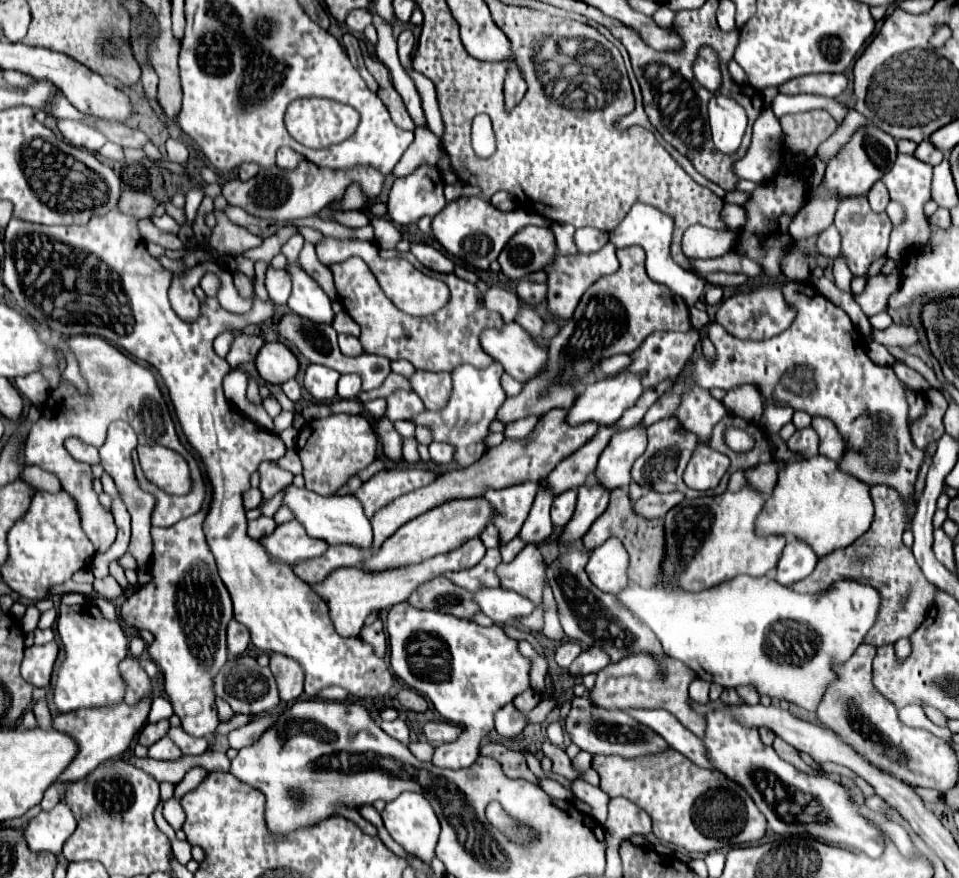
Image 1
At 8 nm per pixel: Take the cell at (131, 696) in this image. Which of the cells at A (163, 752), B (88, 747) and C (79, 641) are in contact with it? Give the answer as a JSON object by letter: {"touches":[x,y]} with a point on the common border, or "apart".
{"A":"apart","B":{"touches":[138,703]},"C":{"touches":[123,676]}}

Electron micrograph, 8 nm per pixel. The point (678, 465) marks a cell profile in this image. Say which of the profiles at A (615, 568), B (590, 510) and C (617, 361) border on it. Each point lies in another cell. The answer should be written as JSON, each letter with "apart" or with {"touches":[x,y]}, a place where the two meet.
{"A":"apart","B":"apart","C":"apart"}

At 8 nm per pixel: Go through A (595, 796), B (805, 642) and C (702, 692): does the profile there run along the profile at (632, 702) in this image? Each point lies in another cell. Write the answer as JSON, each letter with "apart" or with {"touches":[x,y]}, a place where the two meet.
{"A":"apart","B":{"touches":[683,663]},"C":{"touches":[688,687]}}

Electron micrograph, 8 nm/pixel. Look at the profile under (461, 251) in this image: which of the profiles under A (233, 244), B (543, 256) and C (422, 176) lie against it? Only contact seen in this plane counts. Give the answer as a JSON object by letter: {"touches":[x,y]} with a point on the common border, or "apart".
{"A":"apart","B":{"touches":[516,232]},"C":{"touches":[439,210]}}

